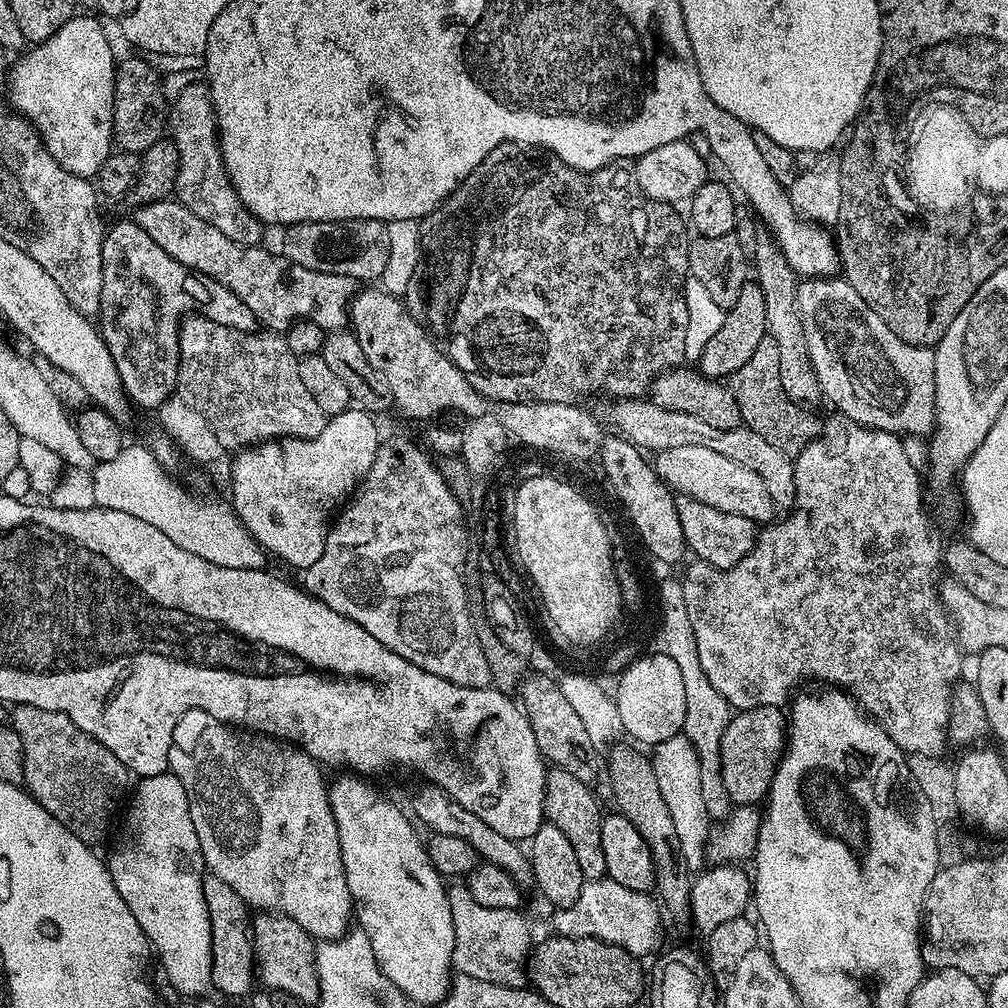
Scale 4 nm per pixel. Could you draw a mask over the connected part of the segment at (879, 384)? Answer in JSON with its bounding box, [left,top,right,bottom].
[796,278,936,434]

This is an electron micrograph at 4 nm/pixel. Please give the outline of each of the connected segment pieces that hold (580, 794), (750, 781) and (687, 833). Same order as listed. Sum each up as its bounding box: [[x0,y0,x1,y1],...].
[[544,768,606,880],[721,706,786,806],[651,732,712,868]]

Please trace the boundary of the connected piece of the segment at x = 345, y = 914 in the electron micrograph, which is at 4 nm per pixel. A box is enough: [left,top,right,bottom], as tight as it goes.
[177,730,354,942]

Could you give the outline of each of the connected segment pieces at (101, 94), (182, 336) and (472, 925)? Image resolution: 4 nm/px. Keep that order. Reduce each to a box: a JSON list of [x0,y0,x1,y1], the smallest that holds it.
[[8,14,118,174],[175,314,326,450],[448,886,534,988]]

